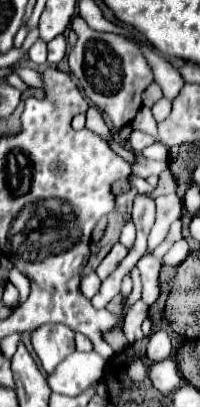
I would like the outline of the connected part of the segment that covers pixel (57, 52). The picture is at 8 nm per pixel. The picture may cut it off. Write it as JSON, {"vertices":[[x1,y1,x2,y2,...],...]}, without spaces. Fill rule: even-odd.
{"vertices":[[61,34,61,36,53,38,53,40,47,44,47,48,49,48,49,58,47,58,49,66,57,66,57,64,65,58,65,48,67,48,65,36]]}

